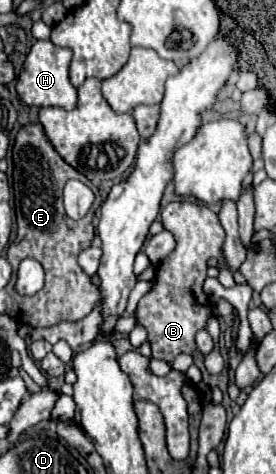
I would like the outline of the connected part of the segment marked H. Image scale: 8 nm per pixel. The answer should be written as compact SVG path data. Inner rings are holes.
M38 40L30 48L20 76L16 84L16 92L26 106L58 106L64 110L72 110L76 106L76 88L68 80L68 66L72 60L72 52L68 48L58 48L50 40Z

